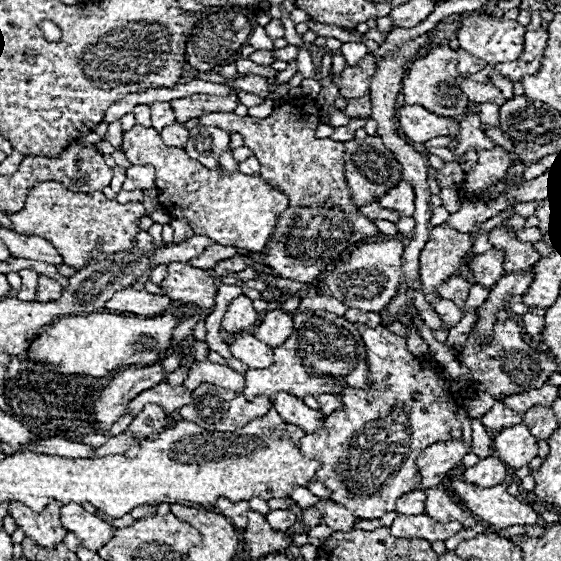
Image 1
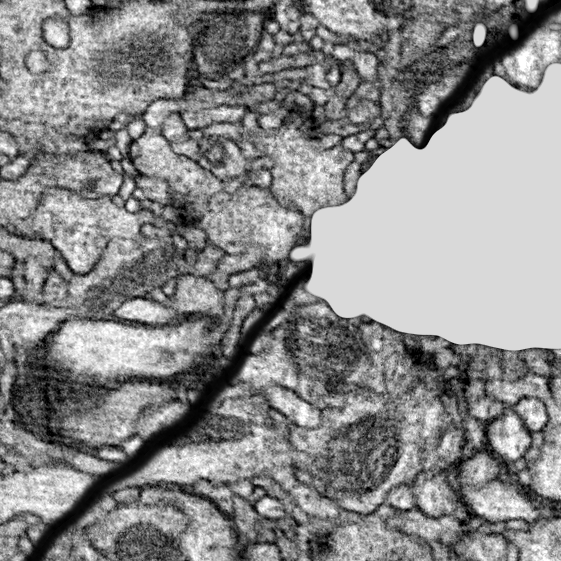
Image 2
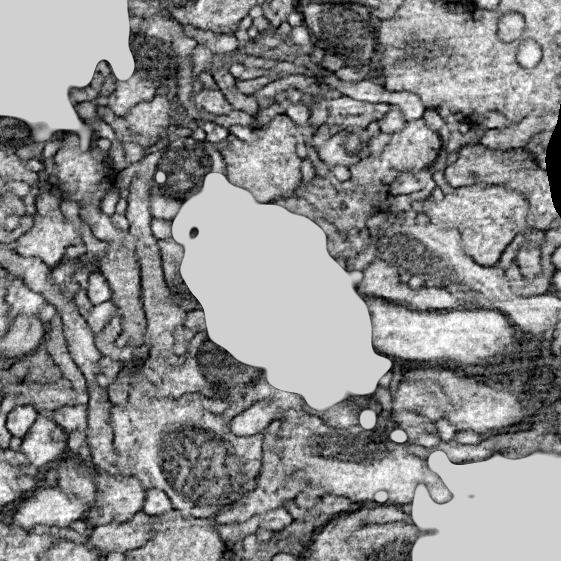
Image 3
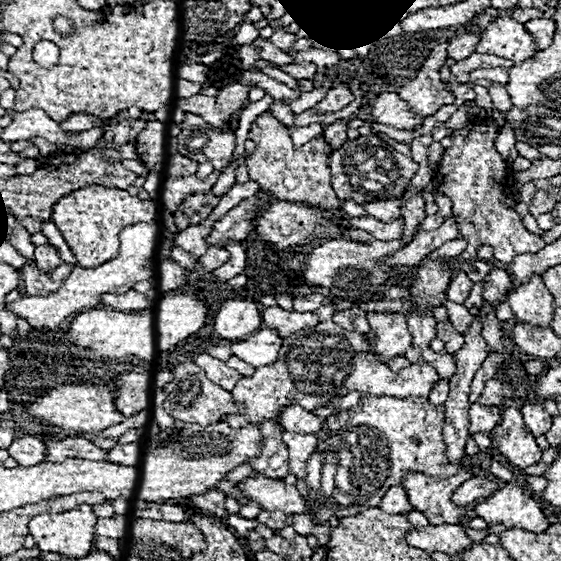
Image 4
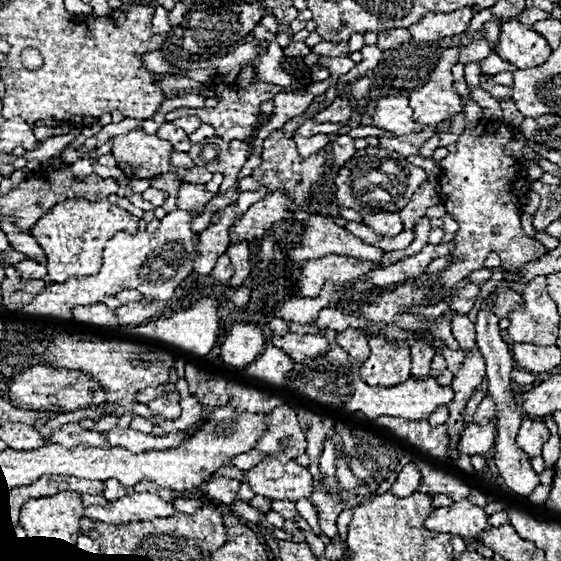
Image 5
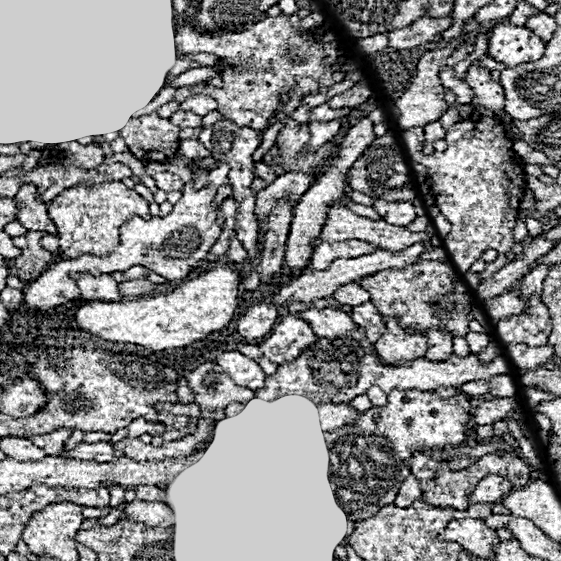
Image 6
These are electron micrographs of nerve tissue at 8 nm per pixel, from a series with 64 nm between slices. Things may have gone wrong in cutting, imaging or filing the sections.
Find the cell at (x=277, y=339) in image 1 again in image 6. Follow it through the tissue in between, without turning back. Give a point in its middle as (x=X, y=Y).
(x=330, y=324)

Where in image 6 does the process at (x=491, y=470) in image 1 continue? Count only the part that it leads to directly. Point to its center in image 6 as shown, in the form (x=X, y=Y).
(x=491, y=489)

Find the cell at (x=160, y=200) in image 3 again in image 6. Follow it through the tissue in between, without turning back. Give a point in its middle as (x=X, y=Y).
(x=402, y=214)

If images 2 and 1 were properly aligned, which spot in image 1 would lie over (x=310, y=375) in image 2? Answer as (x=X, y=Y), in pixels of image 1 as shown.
(x=317, y=382)

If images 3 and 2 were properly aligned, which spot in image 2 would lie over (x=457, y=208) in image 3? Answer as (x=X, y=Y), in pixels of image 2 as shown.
(x=111, y=216)

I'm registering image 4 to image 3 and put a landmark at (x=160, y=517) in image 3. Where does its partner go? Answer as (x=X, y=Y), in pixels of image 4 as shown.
(x=392, y=516)

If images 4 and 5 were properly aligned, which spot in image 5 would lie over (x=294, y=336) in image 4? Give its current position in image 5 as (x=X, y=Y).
(x=297, y=361)

